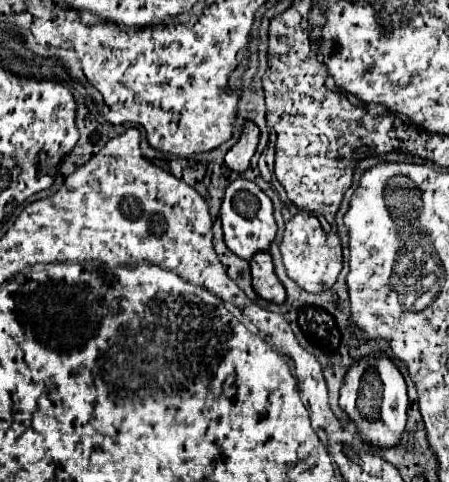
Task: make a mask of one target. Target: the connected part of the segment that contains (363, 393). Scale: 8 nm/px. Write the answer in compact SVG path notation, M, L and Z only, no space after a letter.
M381 352L373 356L363 356L361 360L351 364L341 386L339 406L357 424L359 432L369 444L381 448L391 448L399 444L407 422L409 398L405 390L405 380L387 354Z

